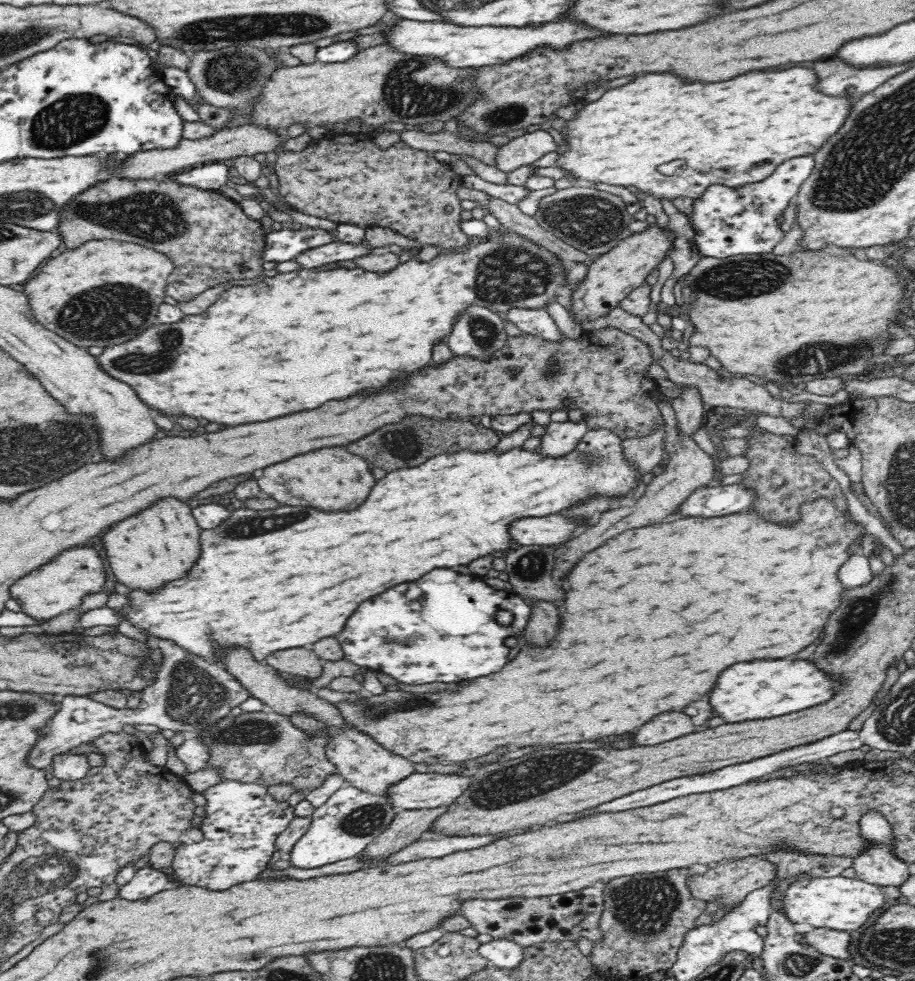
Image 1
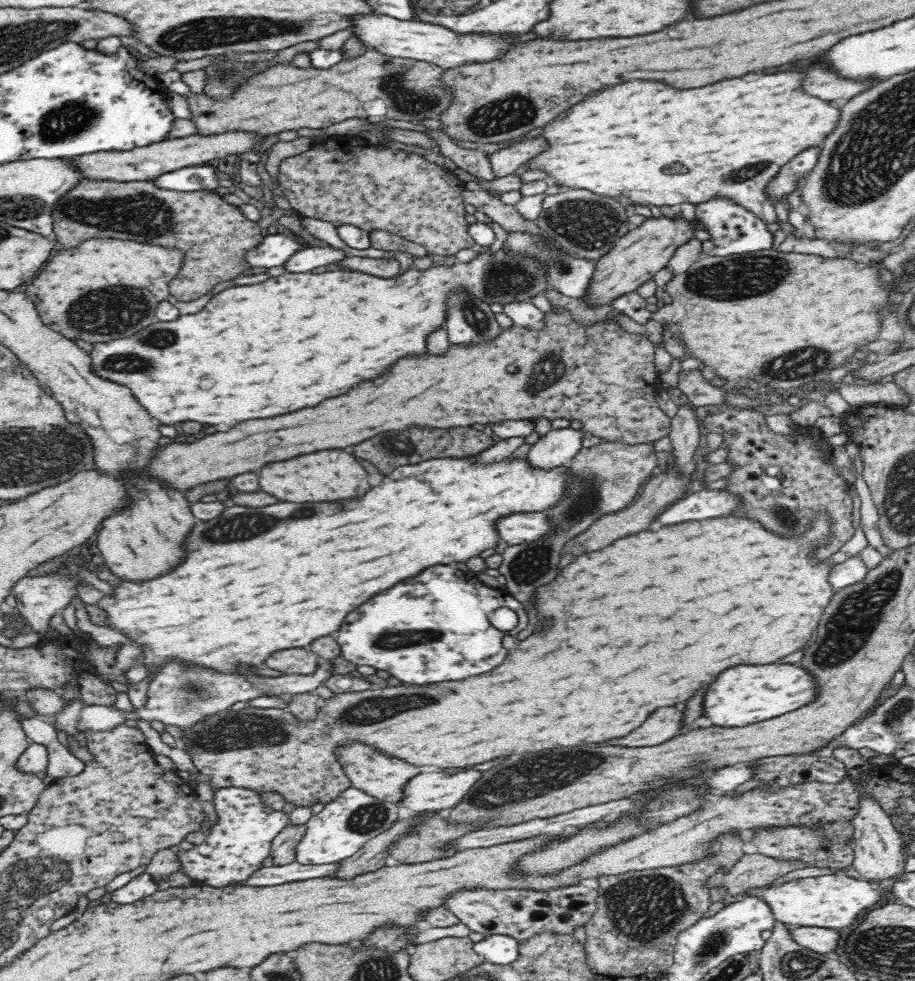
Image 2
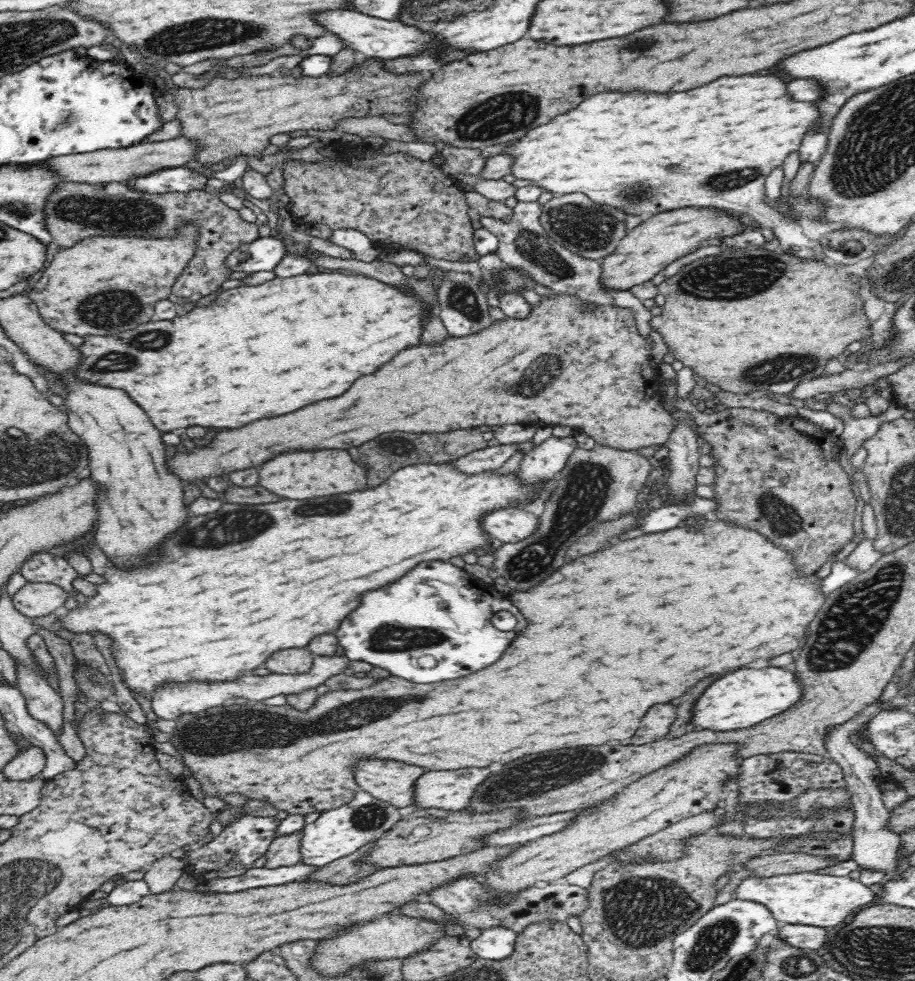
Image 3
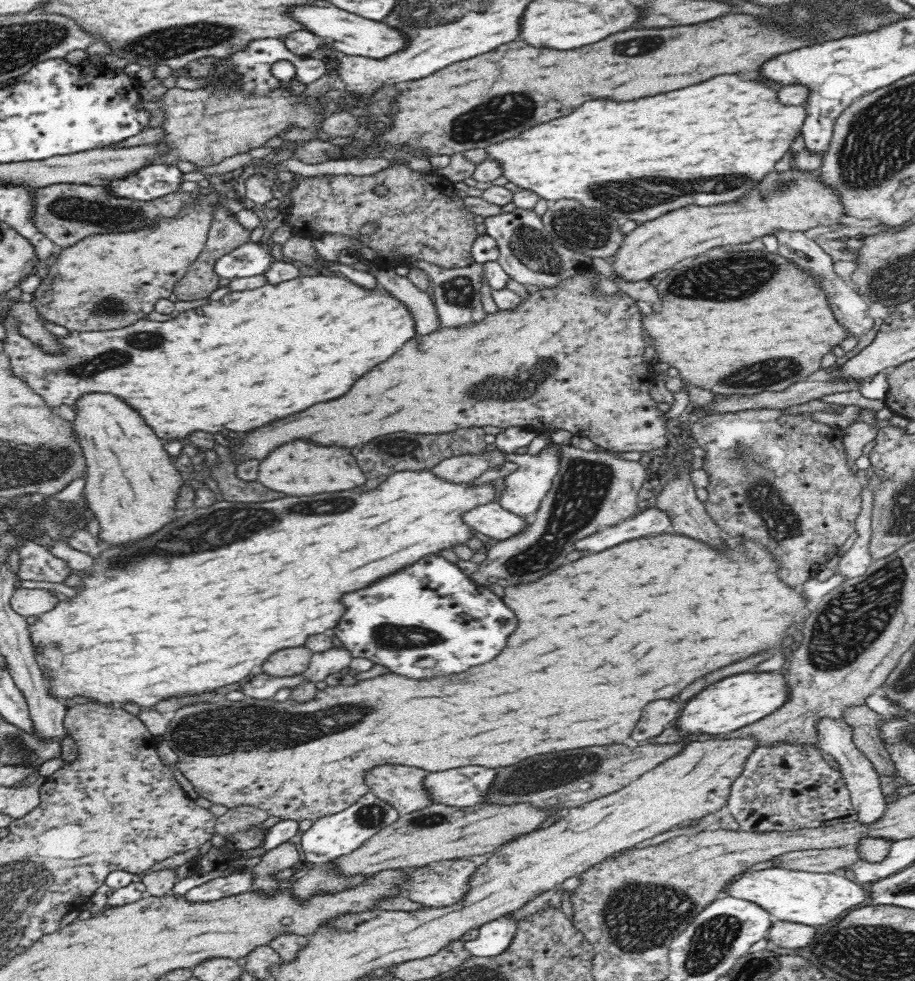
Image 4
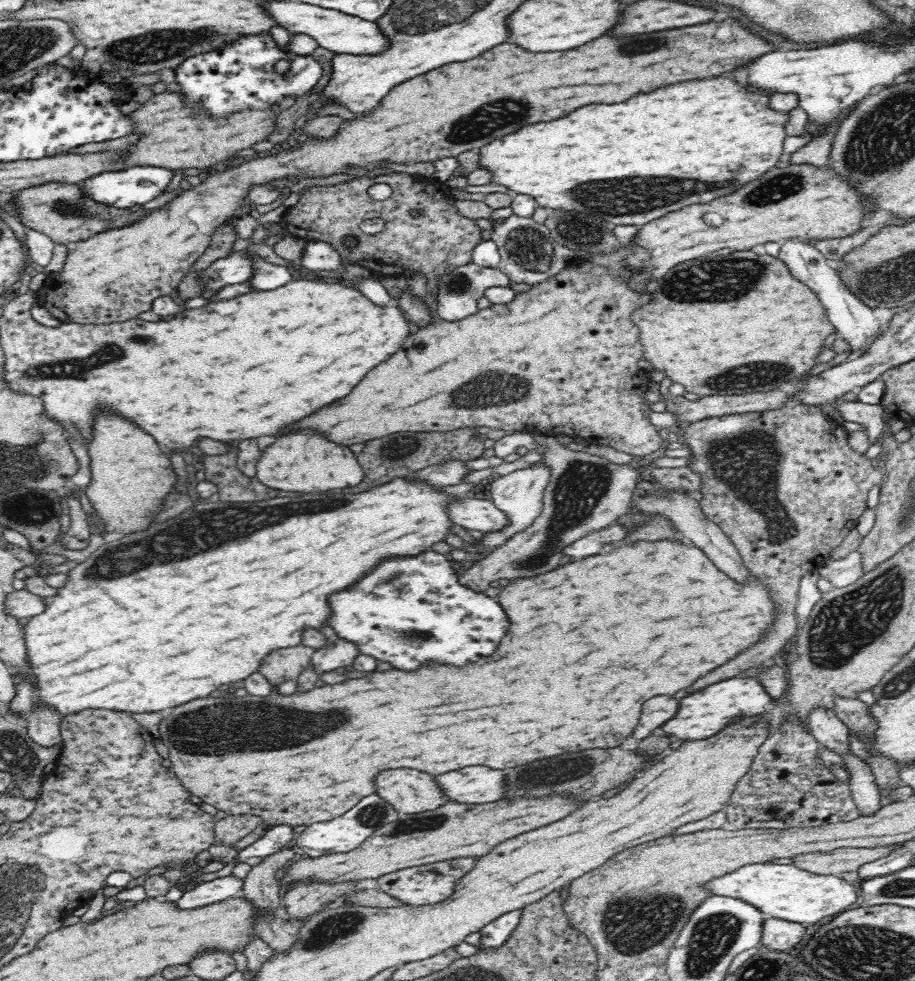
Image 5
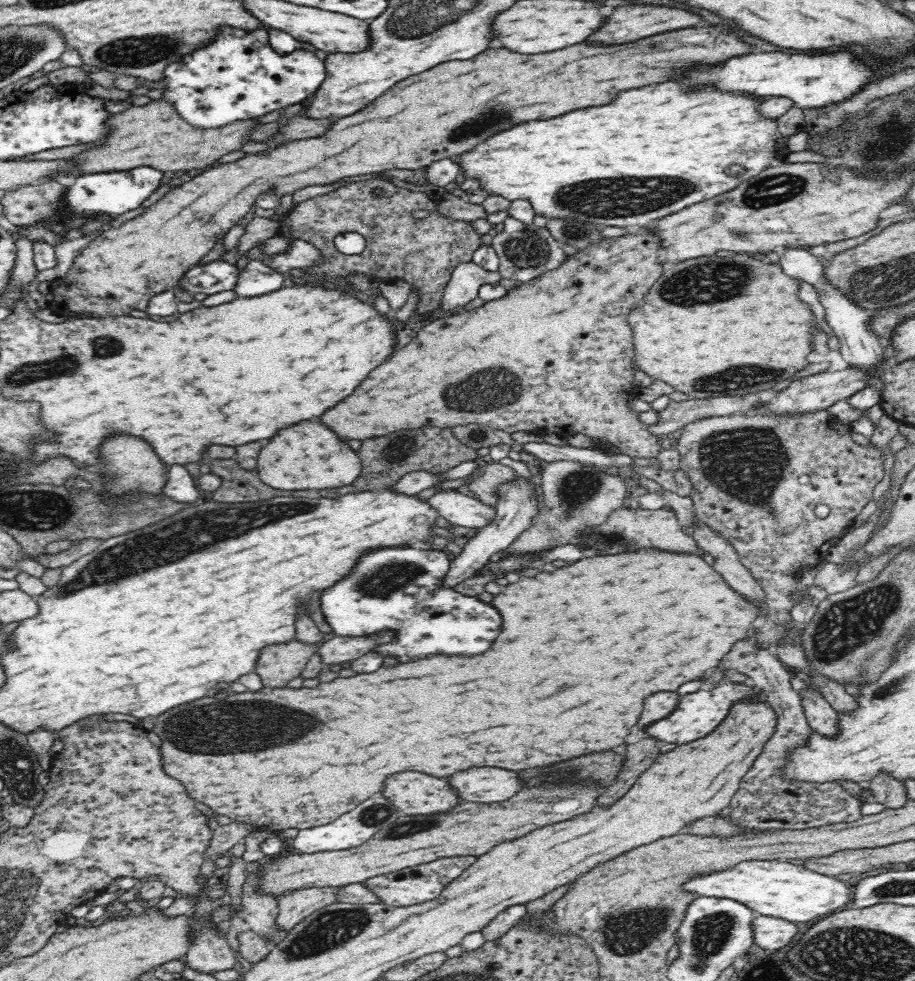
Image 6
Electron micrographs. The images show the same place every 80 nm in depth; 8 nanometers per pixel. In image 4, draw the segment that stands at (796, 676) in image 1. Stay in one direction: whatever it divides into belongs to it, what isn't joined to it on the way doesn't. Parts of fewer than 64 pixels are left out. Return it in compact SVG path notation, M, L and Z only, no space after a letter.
M784 671L748 674L738 674L724 678L710 688L696 694L692 700L686 702L680 716L674 720L674 726L690 735L722 735L738 730L747 724L763 719L774 710L777 710L788 700L789 691L784 685Z

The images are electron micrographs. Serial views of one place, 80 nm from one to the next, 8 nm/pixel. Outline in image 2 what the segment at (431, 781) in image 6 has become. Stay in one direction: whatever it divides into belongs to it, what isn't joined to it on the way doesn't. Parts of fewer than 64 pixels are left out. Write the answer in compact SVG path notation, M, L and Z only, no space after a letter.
M352 743L344 748L339 748L337 752L338 760L344 766L345 775L351 780L352 786L367 792L370 796L375 796L378 800L398 804L405 797L404 786L411 778L421 773L420 768L416 768L404 760L384 756L384 754L380 754L380 751L364 745L364 743Z

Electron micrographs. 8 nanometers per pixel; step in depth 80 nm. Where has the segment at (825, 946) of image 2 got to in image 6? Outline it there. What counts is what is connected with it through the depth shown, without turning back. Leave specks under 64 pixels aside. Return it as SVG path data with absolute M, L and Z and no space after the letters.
M758 914L752 918L752 942L765 949L780 949L796 936L793 922Z

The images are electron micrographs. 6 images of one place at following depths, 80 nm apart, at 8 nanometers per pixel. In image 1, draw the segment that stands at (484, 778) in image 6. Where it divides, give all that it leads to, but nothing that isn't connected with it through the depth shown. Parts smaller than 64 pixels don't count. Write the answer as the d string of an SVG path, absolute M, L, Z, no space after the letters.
M420 773L401 780L389 788L393 806L405 810L448 808L472 782L465 774Z

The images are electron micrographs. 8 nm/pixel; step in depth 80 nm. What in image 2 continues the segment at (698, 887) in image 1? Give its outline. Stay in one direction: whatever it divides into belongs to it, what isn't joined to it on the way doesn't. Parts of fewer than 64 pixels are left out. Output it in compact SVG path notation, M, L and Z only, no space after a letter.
M762 853L745 854L728 874L720 870L709 878L708 884L709 888L718 888L718 884L722 884L727 890L729 901L736 900L742 898L748 888L764 886L793 870L808 866L805 860L784 860Z

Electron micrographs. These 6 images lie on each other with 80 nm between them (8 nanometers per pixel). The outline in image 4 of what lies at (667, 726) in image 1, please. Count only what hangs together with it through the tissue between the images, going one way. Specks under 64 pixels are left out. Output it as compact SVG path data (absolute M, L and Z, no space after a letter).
M654 700L654 702L650 702L644 708L642 718L634 728L632 738L640 742L640 740L648 740L648 738L658 736L660 732L664 732L666 724L670 724L678 716L678 712L680 712L680 708L672 700Z

